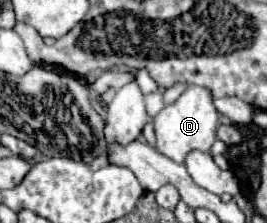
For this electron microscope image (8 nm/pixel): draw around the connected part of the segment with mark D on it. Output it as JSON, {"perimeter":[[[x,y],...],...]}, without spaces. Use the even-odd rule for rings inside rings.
{"perimeter":[[[188,86],[184,94],[160,114],[154,116],[154,134],[156,134],[156,150],[174,162],[182,164],[192,150],[208,152],[210,146],[216,140],[216,128],[218,128],[218,112],[212,104],[212,94],[204,90],[202,86]]]}

